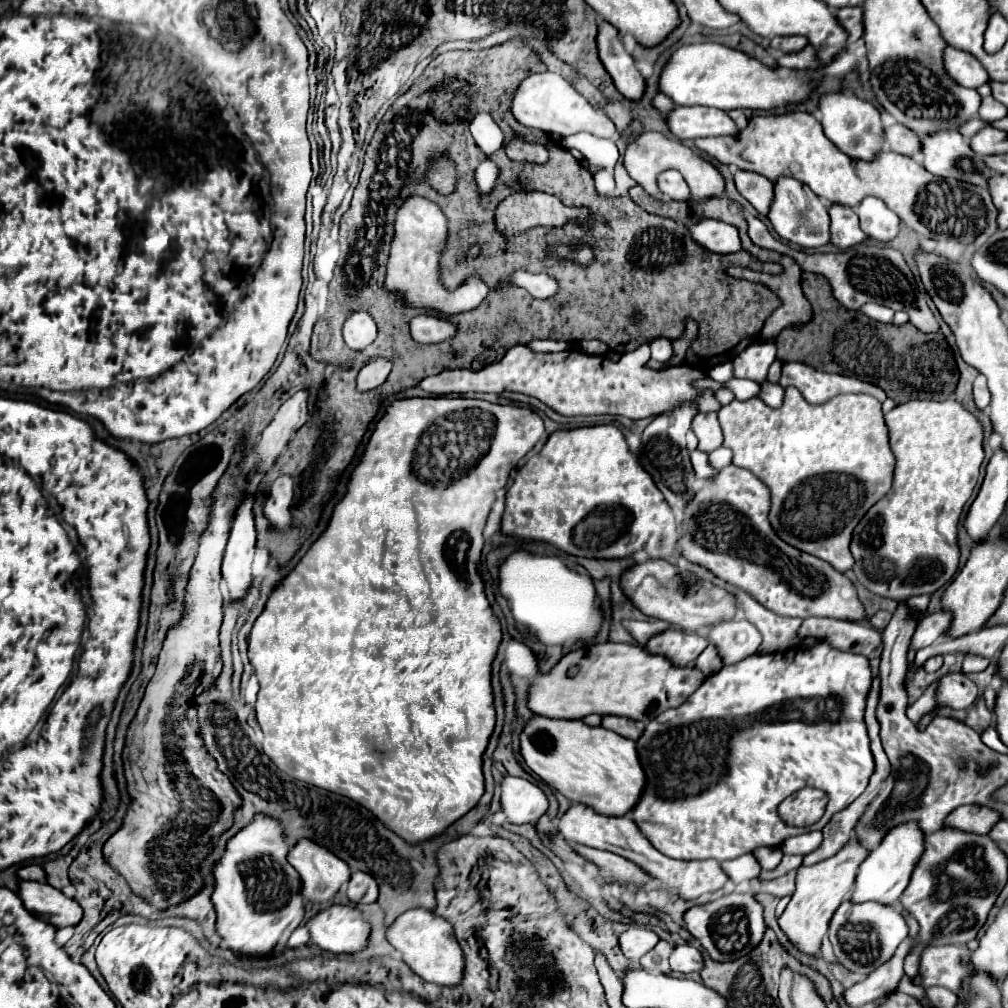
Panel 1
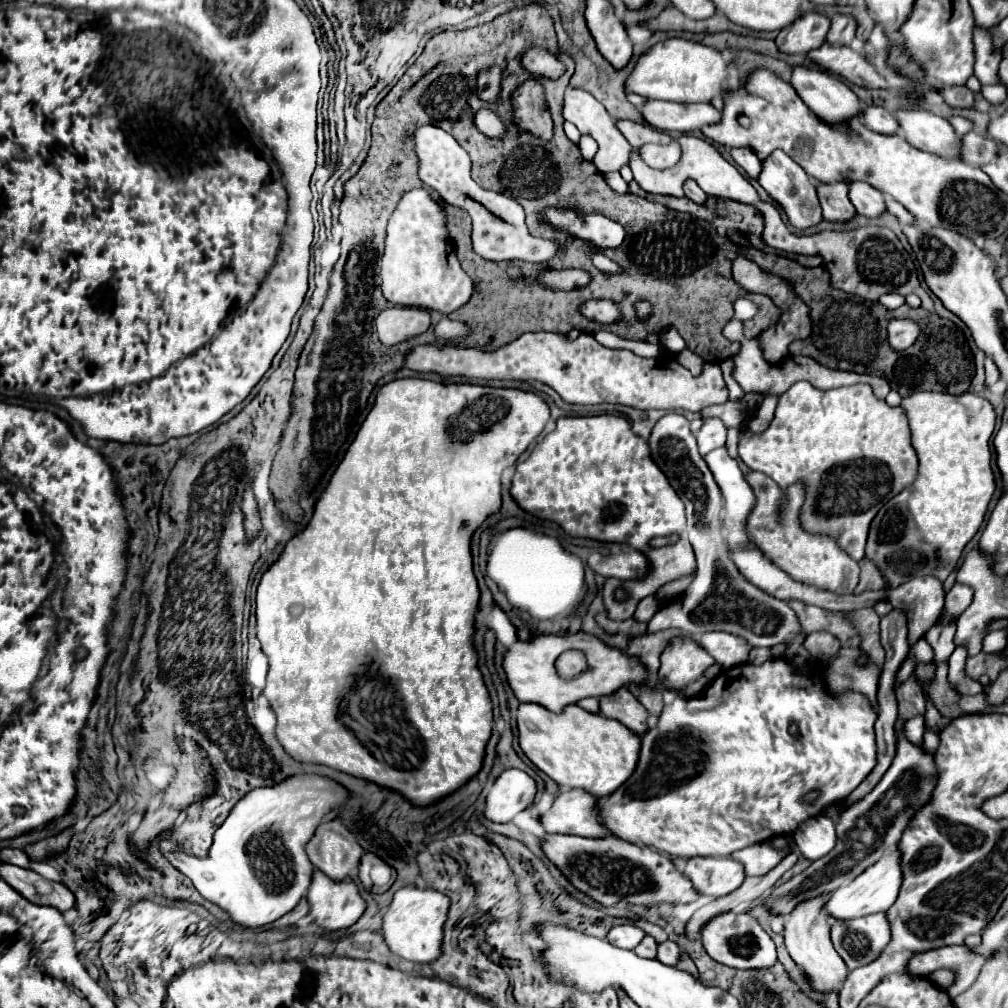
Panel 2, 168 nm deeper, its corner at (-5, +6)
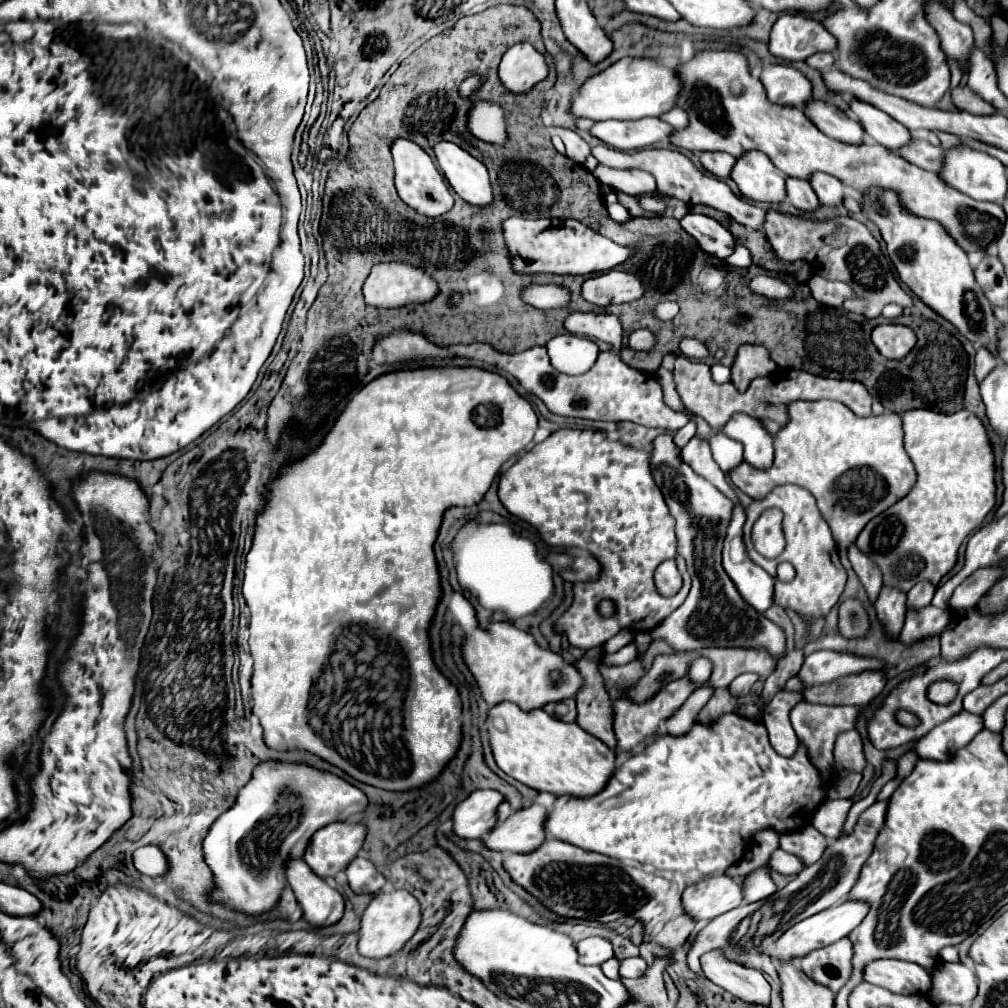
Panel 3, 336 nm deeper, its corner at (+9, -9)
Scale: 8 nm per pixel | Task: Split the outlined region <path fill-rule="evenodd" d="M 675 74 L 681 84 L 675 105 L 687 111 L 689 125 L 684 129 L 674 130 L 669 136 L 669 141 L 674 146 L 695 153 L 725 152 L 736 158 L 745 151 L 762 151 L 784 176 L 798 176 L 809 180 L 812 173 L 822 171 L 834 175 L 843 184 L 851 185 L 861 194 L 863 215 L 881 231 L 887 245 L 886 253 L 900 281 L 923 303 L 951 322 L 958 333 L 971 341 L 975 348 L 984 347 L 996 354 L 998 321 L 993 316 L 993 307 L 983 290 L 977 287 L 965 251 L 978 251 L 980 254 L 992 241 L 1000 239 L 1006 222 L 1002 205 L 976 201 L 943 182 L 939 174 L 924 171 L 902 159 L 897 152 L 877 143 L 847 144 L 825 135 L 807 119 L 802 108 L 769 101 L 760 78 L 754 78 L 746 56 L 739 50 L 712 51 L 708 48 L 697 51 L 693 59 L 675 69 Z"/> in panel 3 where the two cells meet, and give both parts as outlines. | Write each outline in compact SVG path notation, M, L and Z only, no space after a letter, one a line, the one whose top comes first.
M708 48L697 51L693 59L675 69L675 74L681 84L675 105L687 111L689 125L684 129L674 130L669 136L669 141L674 146L695 153L725 152L736 158L745 151L762 151L784 176L798 176L800 179L809 180L812 173L822 171L834 175L843 184L851 185L861 195L870 187L890 188L899 194L901 203L908 208L908 211L926 219L937 220L953 236L958 246L968 252L978 251L980 254L991 245L992 241L1000 239L1006 222L1006 213L1002 205L976 201L943 182L939 174L924 171L902 159L897 152L877 143L847 144L825 135L807 119L802 108L778 105L769 101L760 78L754 78L746 56L739 50L712 51Z
M870 187L861 195L861 198L863 201L861 203L863 206L862 213L881 231L882 238L887 245L886 253L888 253L888 258L898 273L900 281L903 281L923 303L926 303L938 315L951 322L958 333L971 341L975 348L984 347L996 354L998 321L993 316L993 307L986 299L983 290L977 287L975 277L973 277L973 269L971 269L969 259L967 259L967 253L958 246L953 236L937 220L926 219L908 211L908 208L901 203L899 194L890 188Z

